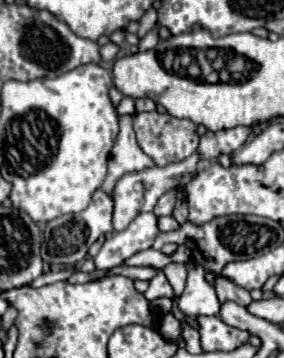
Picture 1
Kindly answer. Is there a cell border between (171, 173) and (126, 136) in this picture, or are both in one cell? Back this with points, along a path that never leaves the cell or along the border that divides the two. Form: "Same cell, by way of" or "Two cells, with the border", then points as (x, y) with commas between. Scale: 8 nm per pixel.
Two cells, with the border (111, 193), (113, 192), (113, 189), (116, 187), (116, 184), (127, 173), (142, 171), (146, 168), (151, 168), (155, 165)

